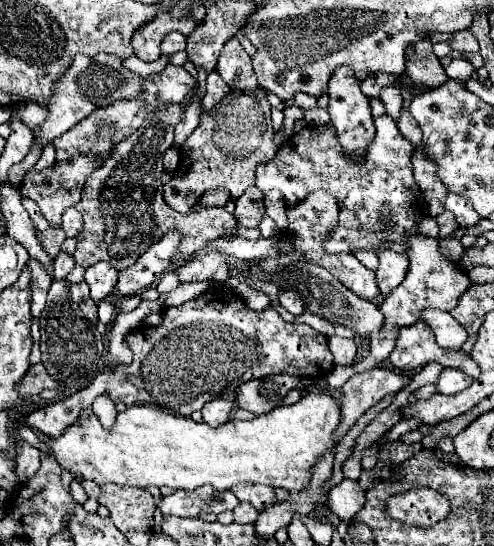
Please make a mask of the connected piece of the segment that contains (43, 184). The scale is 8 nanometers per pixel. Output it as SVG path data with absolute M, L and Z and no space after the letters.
M78 155L78 157L72 157L70 161L56 161L54 165L42 169L42 171L36 171L36 169L30 169L24 179L22 179L22 195L24 197L30 197L30 199L36 199L42 215L54 223L54 225L60 225L60 217L64 213L66 207L72 207L76 203L80 203L80 195L82 195L82 187L84 187L84 181L88 179L88 175L92 175L92 171L96 171L98 167L102 167L102 161L100 155Z

